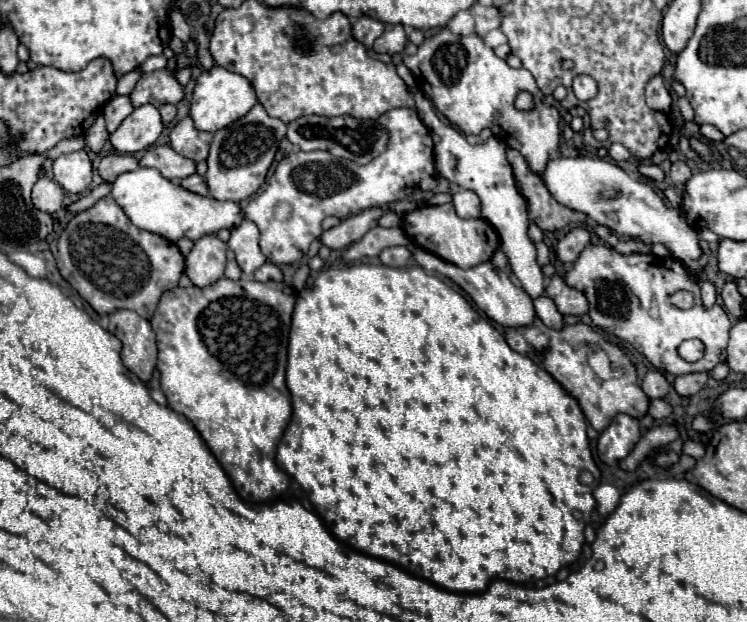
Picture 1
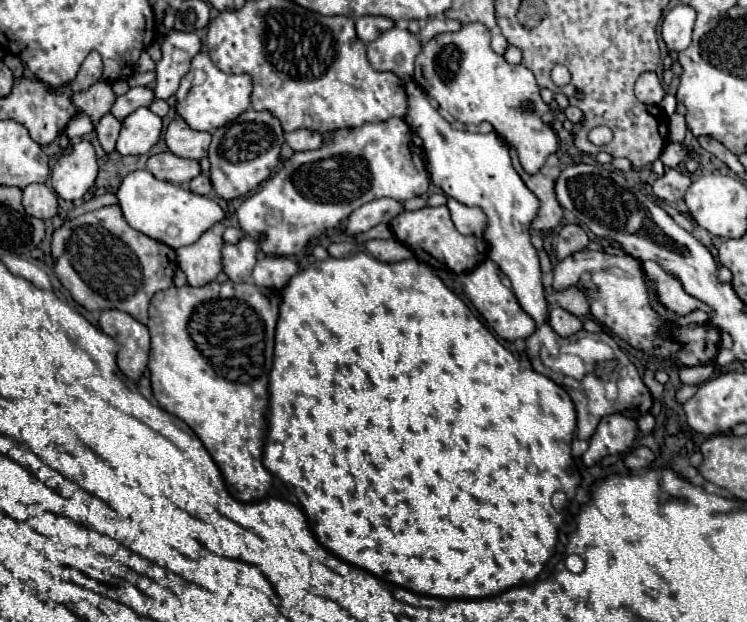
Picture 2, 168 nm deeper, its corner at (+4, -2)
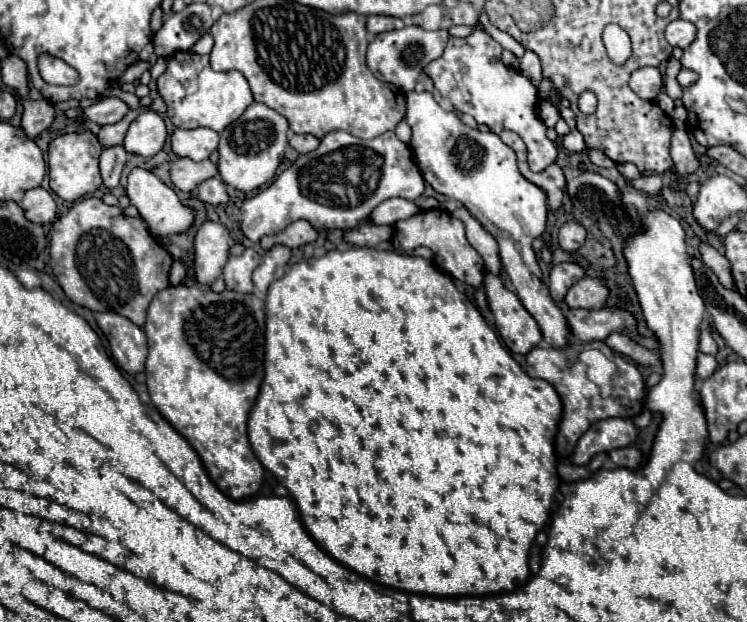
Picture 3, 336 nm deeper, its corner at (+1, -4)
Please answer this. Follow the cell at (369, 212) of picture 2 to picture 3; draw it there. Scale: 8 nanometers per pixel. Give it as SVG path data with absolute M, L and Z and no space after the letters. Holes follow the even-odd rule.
M391 198L385 200L383 204L379 204L379 208L375 208L375 212L371 214L371 220L375 224L389 224L393 226L399 220L407 220L411 216L415 216L419 212L419 206L411 200L405 198Z

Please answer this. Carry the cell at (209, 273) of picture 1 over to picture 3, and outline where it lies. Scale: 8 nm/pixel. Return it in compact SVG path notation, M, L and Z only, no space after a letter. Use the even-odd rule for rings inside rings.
M203 222L195 234L195 276L201 284L213 284L229 258L229 230L219 222Z

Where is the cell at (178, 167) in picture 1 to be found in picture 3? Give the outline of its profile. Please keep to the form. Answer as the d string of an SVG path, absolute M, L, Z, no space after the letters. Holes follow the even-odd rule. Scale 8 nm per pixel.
M177 158L171 166L171 182L183 192L195 190L203 180L217 176L217 166L211 160L193 162L191 158Z

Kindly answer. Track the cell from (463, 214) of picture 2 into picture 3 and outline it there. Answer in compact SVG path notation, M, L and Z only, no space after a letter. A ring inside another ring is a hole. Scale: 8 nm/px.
M457 208L453 212L455 218L463 220L465 228L467 228L467 240L469 244L481 254L481 258L485 260L485 272L489 274L499 274L501 272L501 260L499 260L499 246L497 240L465 210L465 208Z

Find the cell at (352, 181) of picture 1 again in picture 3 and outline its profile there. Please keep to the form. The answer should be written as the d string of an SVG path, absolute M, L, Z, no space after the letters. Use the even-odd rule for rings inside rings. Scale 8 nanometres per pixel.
M345 130L329 132L317 150L301 154L265 190L245 200L239 208L241 230L251 242L279 234L295 220L307 220L313 228L353 230L363 224L373 208L389 198L417 200L425 190L423 176L413 162L411 148L395 132L373 140L361 140Z

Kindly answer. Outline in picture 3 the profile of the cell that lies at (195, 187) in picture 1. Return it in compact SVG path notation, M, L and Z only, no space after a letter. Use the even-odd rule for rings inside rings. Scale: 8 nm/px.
M219 176L209 178L209 180L205 180L203 184L199 184L199 188L197 188L197 198L199 198L201 202L213 204L213 206L217 206L217 204L227 204L227 202L229 202L229 194L227 194L225 184L223 184L223 180L221 180Z

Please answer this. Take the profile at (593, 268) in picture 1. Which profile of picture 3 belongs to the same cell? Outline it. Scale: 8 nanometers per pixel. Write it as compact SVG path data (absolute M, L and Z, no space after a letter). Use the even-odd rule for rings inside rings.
M563 262L553 266L551 276L549 276L549 292L551 298L555 302L561 302L567 294L567 290L571 288L571 284L575 284L577 280L581 280L585 276L585 270L573 262Z

